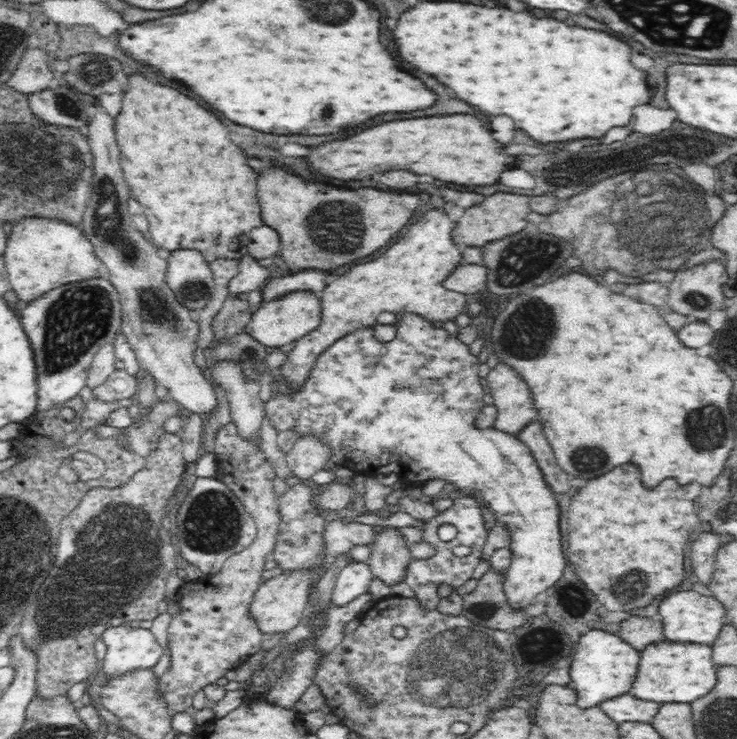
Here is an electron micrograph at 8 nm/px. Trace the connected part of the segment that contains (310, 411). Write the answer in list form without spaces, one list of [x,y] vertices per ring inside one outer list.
[[[402,312],[396,314],[400,316],[400,320],[394,323],[396,336],[390,342],[382,342],[376,338],[374,332],[375,324],[372,326],[362,326],[356,330],[342,336],[340,340],[336,340],[332,346],[328,346],[322,354],[318,355],[316,362],[313,364],[312,370],[308,372],[306,380],[302,384],[294,384],[288,392],[284,394],[272,394],[266,402],[262,402],[263,418],[268,422],[268,426],[276,432],[277,435],[282,435],[284,432],[291,432],[298,439],[314,439],[316,443],[320,443],[324,449],[328,449],[327,464],[335,464],[346,466],[352,470],[353,474],[365,476],[366,479],[374,478],[378,474],[397,474],[400,482],[407,483],[407,487],[423,486],[424,484],[442,484],[442,488],[450,488],[449,500],[460,500],[460,498],[473,498],[482,512],[486,512],[490,518],[494,519],[495,524],[498,524],[507,532],[507,550],[510,551],[511,561],[507,568],[505,590],[508,599],[514,603],[514,607],[524,607],[540,598],[542,593],[550,586],[554,586],[562,578],[563,570],[566,568],[566,560],[562,551],[562,536],[560,535],[560,503],[556,496],[558,495],[550,483],[544,478],[544,473],[532,454],[532,449],[529,445],[517,438],[514,433],[506,432],[498,427],[478,427],[478,416],[487,405],[484,402],[484,396],[488,395],[487,387],[484,381],[480,378],[479,368],[480,360],[478,360],[477,352],[473,348],[464,344],[458,336],[452,336],[448,330],[444,328],[436,328],[434,323],[428,318],[424,318],[416,312]]]

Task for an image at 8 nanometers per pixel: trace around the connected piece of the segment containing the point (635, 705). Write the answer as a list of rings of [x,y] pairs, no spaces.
[[[620,696],[618,700],[610,700],[610,704],[600,704],[600,708],[614,722],[652,722],[660,710],[660,704],[638,700],[634,696]]]

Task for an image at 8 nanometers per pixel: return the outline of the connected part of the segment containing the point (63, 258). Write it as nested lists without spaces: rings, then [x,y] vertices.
[[[23,216],[15,220],[12,232],[8,234],[4,260],[6,260],[6,268],[10,272],[12,288],[16,290],[21,304],[34,300],[34,297],[40,296],[43,292],[48,292],[58,285],[104,273],[102,262],[95,255],[92,241],[83,228],[58,217]]]

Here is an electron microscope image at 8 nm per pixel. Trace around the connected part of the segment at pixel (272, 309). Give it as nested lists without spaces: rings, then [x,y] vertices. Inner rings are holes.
[[[307,290],[292,291],[260,305],[250,316],[250,322],[244,326],[243,333],[266,347],[283,348],[286,344],[309,336],[320,327],[321,319],[322,305],[318,294]]]

